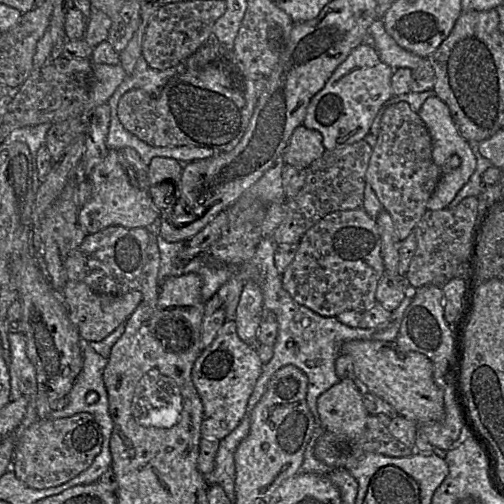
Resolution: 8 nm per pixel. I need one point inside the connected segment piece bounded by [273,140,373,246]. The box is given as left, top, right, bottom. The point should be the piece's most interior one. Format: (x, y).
(336, 181)

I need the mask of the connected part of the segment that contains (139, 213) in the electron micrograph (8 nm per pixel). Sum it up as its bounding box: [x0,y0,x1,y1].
[78,149,160,234]

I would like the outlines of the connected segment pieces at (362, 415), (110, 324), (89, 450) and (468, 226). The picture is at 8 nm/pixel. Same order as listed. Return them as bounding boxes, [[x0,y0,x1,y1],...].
[[316,380,370,438],[61,280,143,342],[11,413,102,489],[405,196,478,287]]

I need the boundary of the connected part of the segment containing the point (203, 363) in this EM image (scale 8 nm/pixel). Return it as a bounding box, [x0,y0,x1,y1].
[192,320,262,440]

